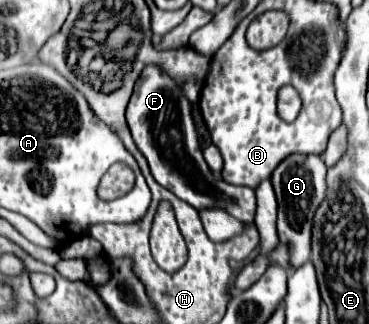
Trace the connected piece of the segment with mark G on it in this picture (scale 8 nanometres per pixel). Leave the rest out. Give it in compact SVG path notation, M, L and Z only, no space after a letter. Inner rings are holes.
M318 155L286 157L272 173L272 185L278 199L278 237L292 247L292 269L296 269L310 259L314 213L326 199L326 165Z

